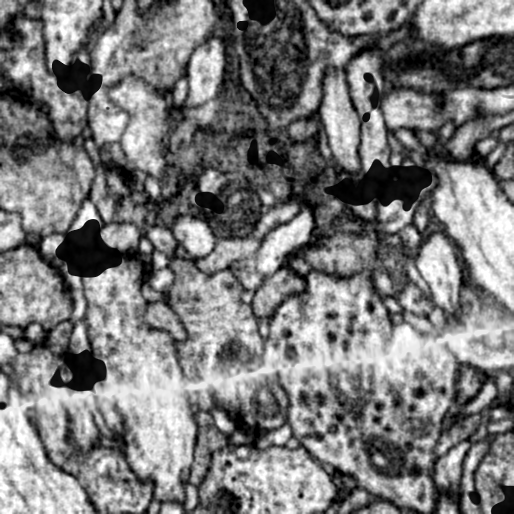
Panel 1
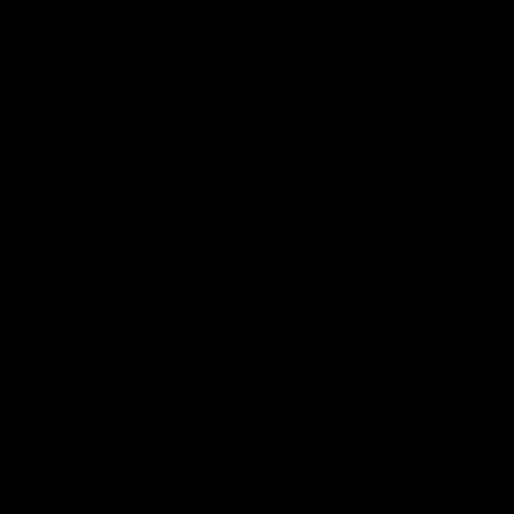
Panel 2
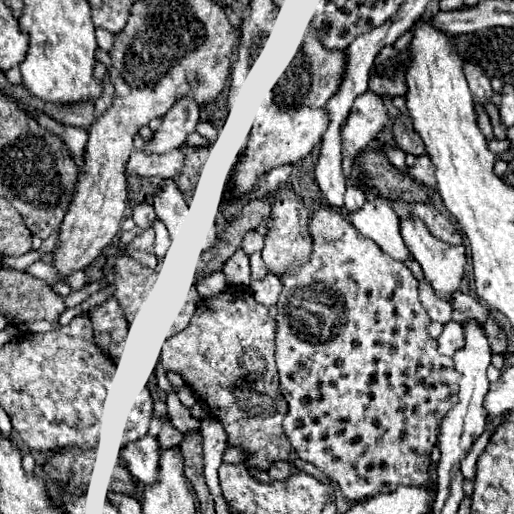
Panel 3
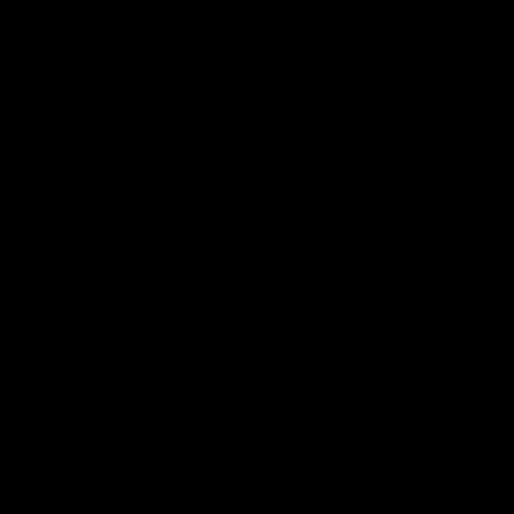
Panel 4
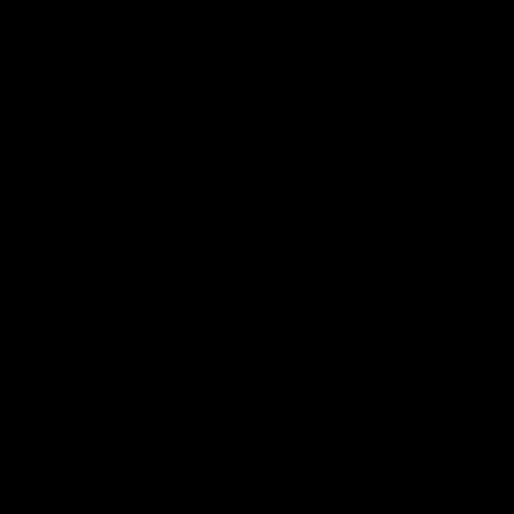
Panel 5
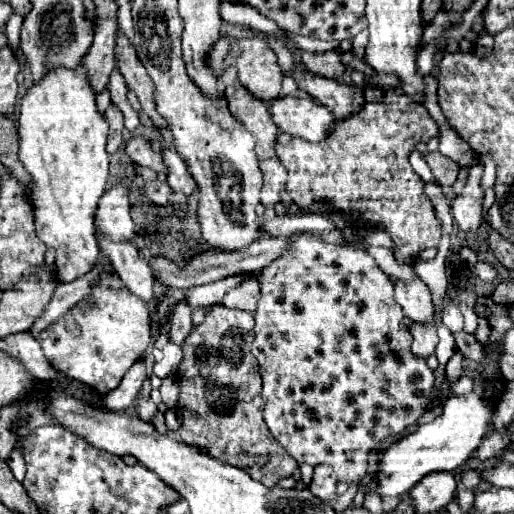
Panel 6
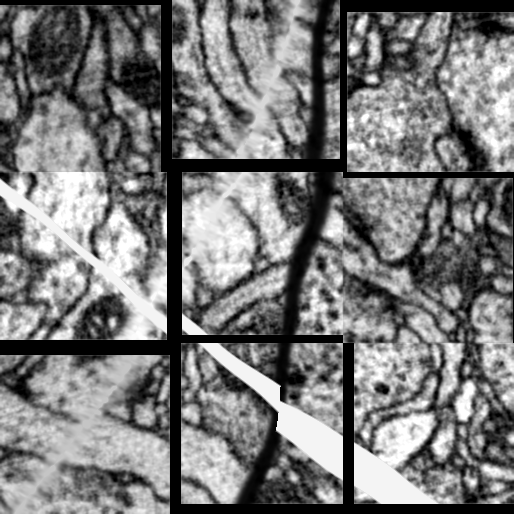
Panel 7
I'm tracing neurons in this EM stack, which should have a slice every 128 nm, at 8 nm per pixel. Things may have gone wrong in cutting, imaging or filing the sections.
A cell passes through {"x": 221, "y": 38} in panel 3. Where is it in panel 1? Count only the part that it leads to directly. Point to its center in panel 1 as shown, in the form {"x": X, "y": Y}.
{"x": 162, "y": 20}

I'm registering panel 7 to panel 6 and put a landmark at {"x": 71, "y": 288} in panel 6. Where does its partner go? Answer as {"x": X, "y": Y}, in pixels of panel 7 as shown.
{"x": 79, "y": 305}

